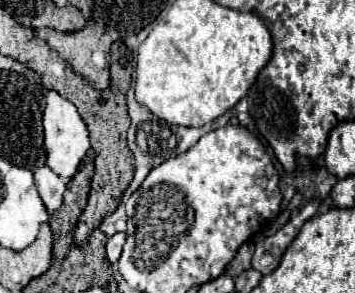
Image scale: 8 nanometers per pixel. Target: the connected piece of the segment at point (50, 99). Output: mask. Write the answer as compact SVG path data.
M55 90L47 92L47 98L45 98L47 106L43 110L43 130L45 130L45 150L47 150L47 166L59 174L61 178L73 178L75 172L77 172L77 166L81 164L83 156L87 154L87 150L91 148L89 144L89 132L87 132L87 126L85 122L81 120L77 108L61 98Z

